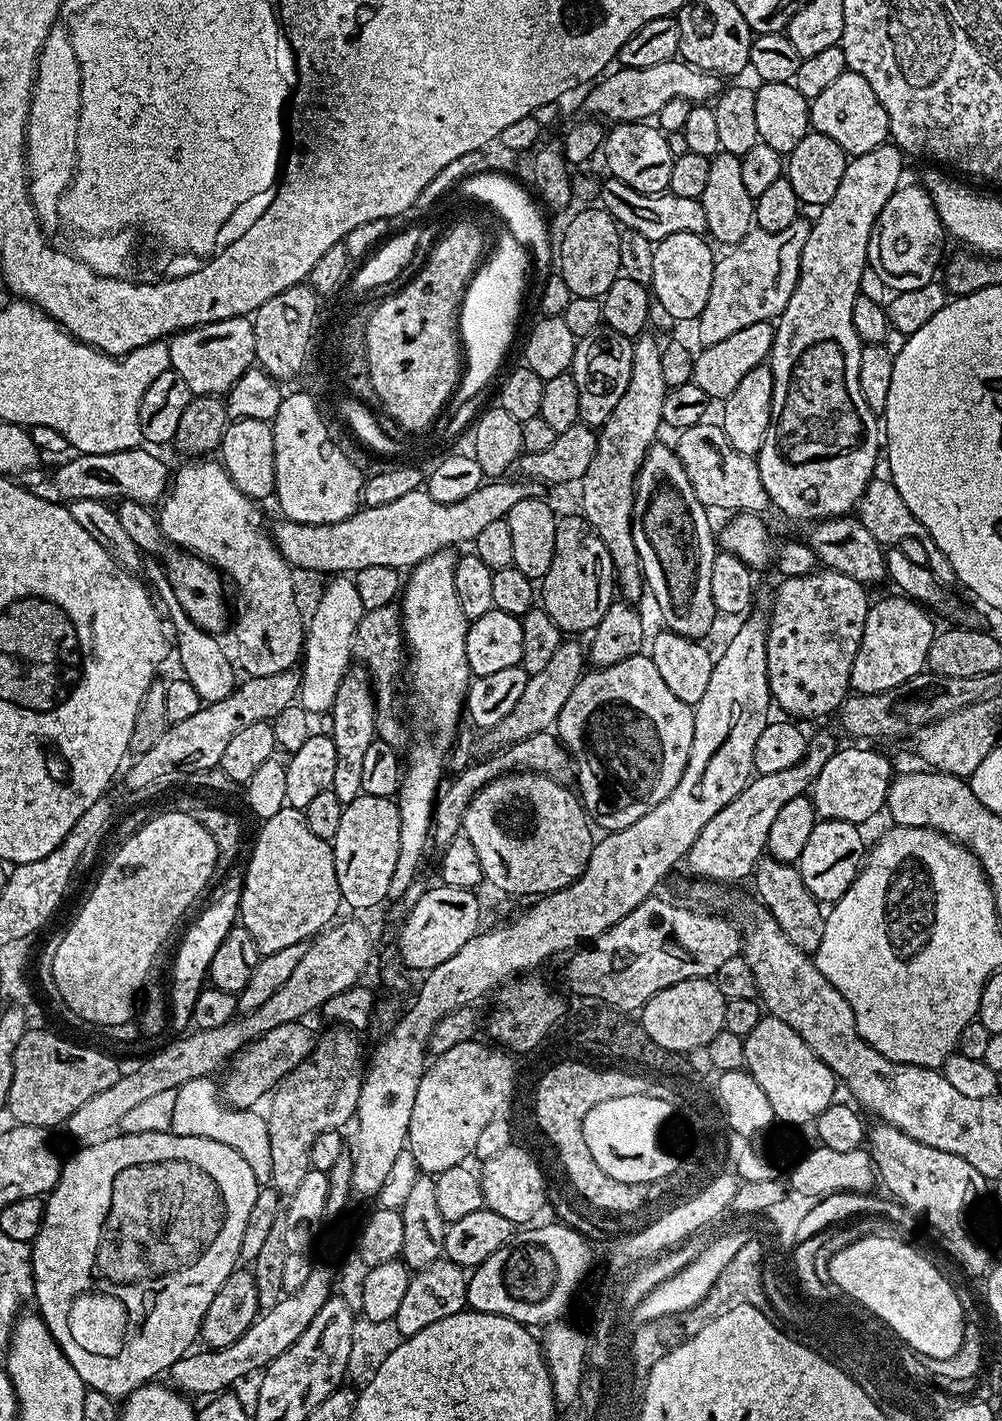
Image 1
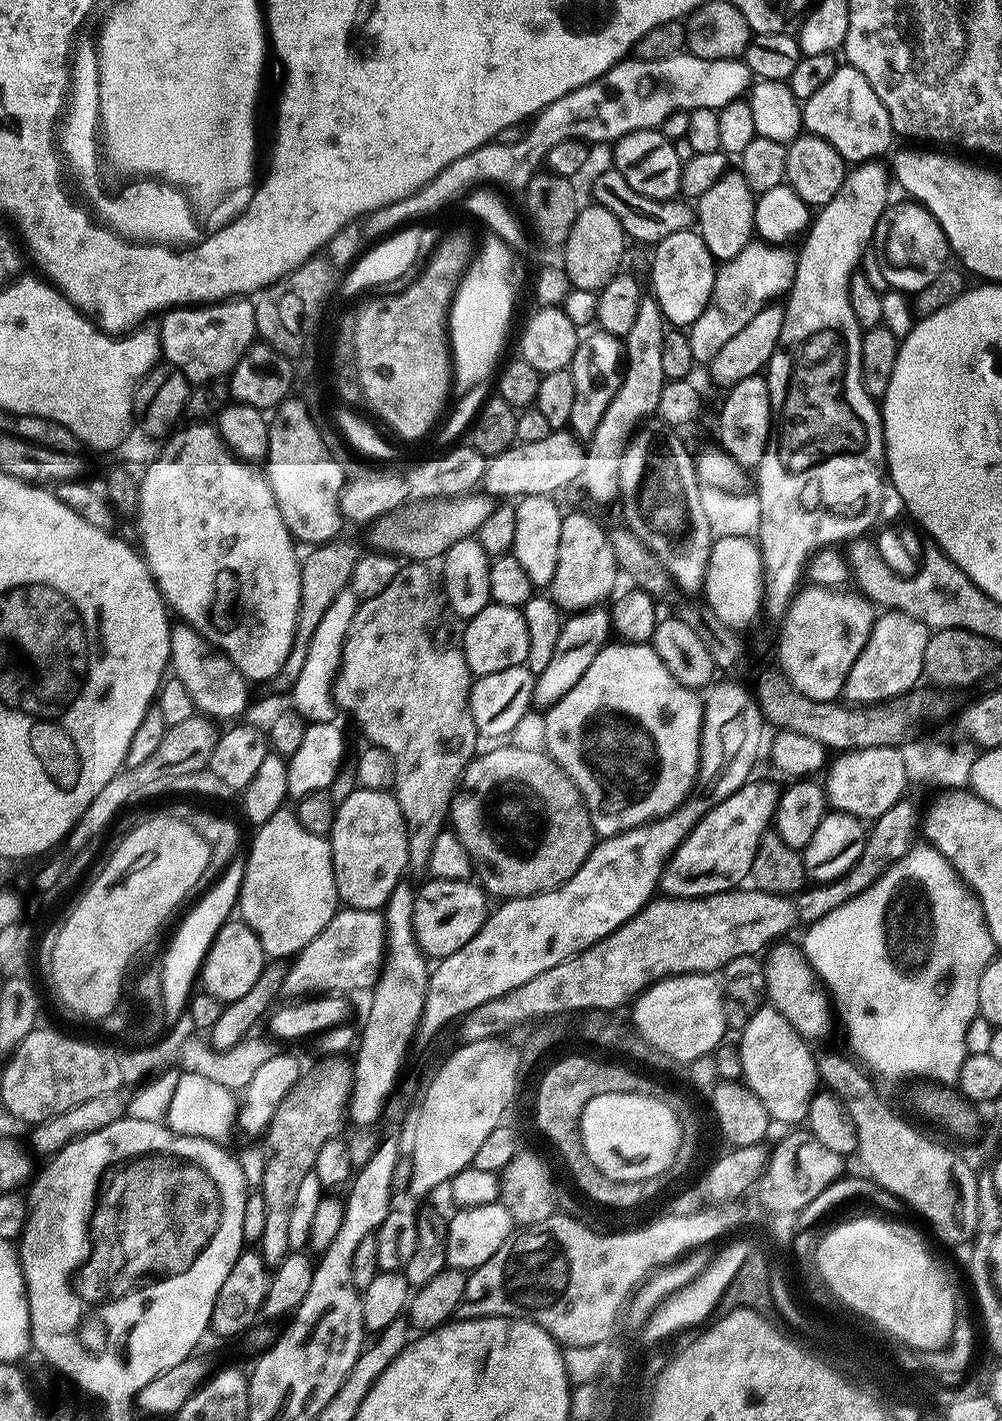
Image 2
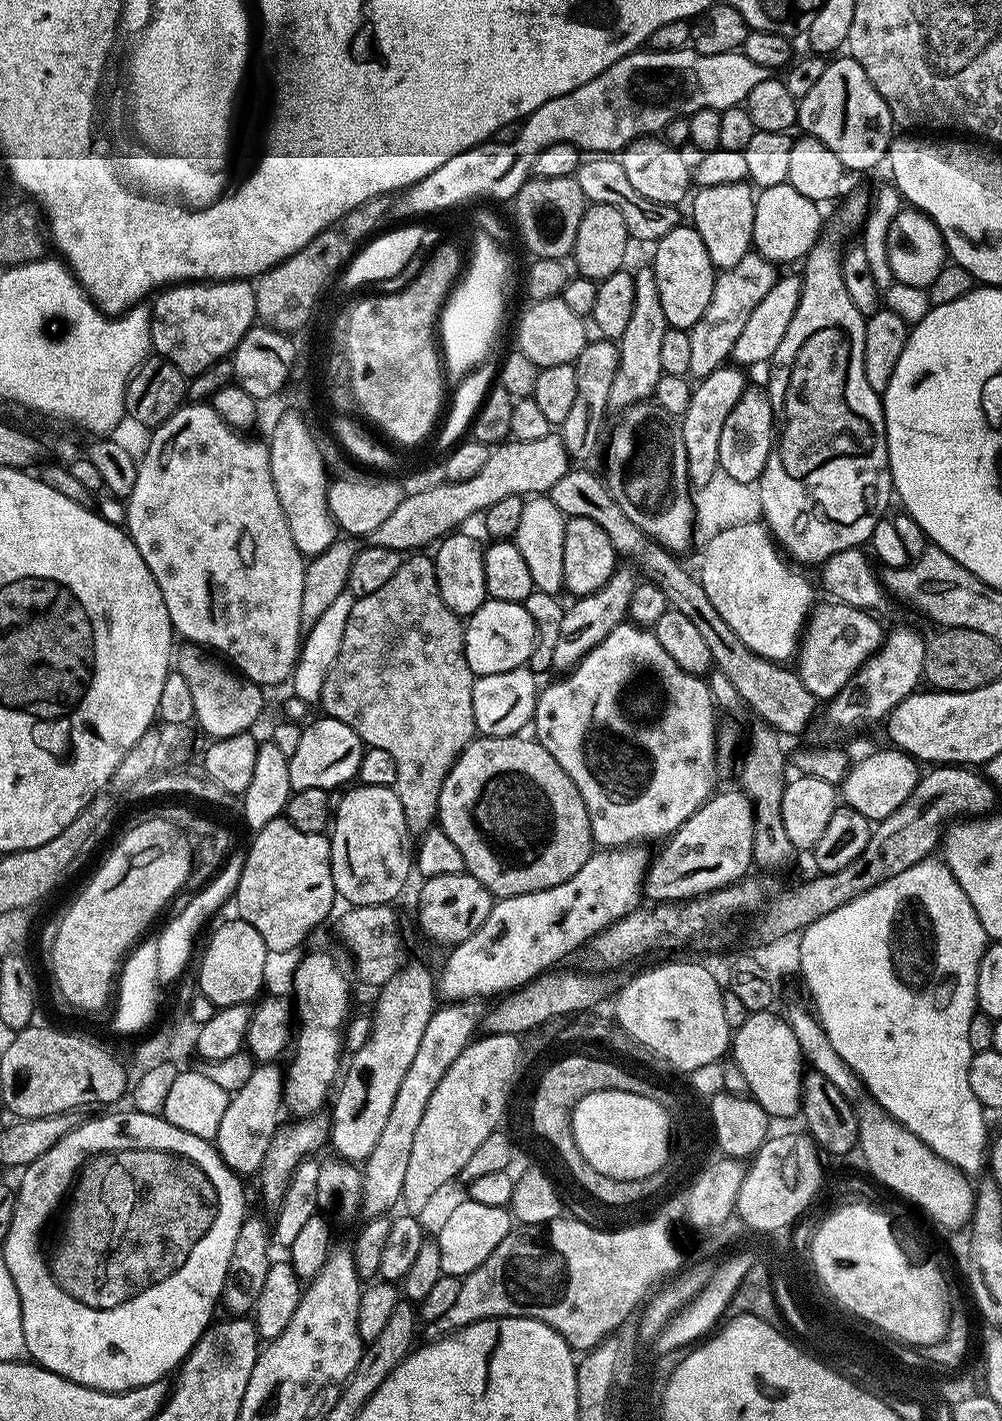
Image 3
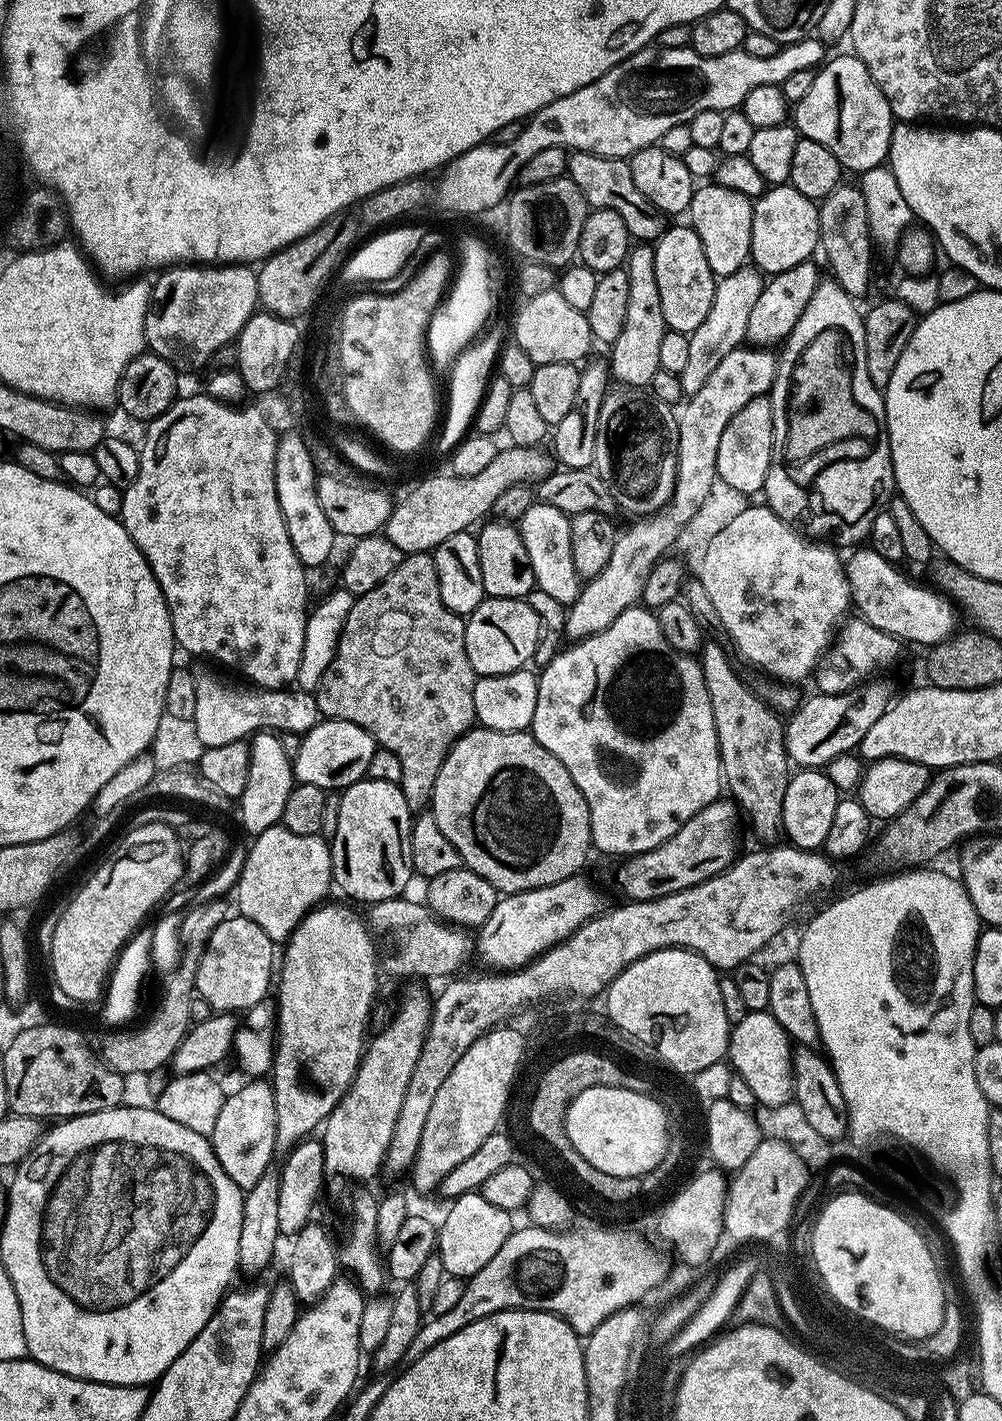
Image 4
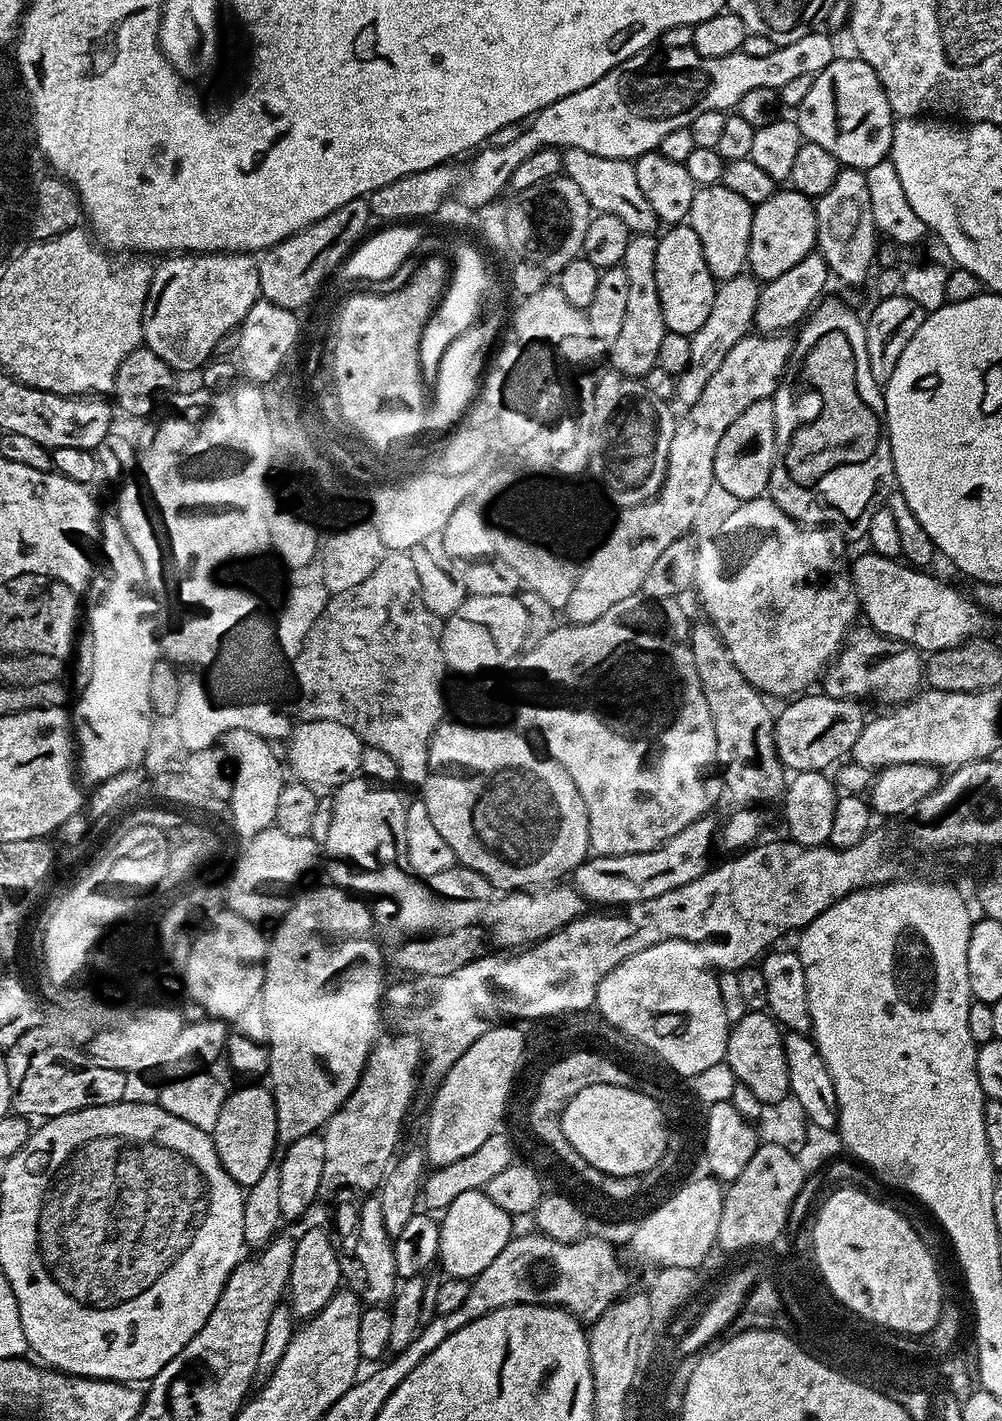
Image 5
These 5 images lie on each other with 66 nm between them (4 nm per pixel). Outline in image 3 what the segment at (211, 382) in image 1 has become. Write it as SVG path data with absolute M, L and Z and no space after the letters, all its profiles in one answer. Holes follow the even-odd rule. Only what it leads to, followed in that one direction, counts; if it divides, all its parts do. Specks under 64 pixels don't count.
M238 280L172 286L155 300L152 347L185 378L210 371L219 360L227 361L258 320L253 285Z

